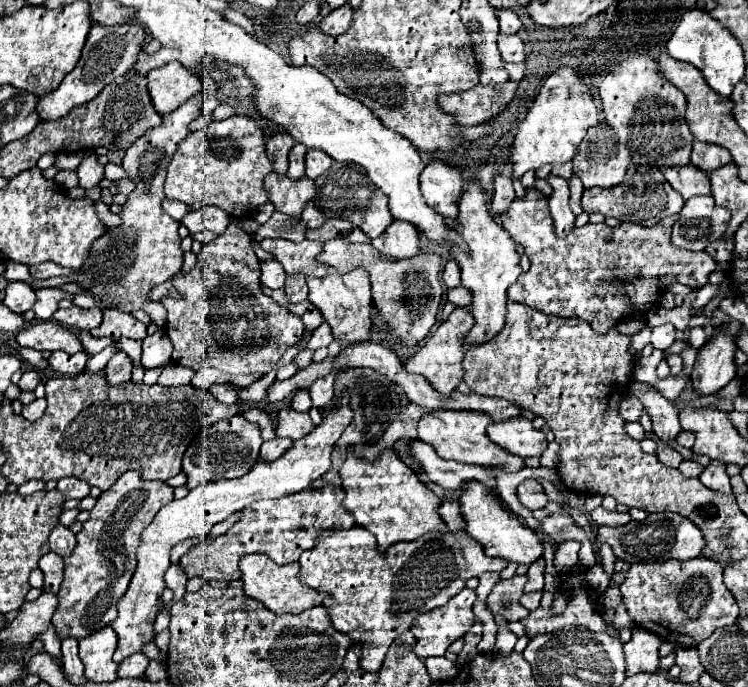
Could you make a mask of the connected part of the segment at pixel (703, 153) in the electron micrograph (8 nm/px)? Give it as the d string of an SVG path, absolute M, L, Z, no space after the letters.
M695 141L693 143L693 153L691 153L691 163L695 167L699 167L701 171L715 171L717 167L723 167L725 163L731 163L731 155L729 151L725 151L725 147L719 145L711 145L711 143L701 143Z

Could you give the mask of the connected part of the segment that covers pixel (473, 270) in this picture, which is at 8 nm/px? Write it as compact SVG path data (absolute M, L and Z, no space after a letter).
M477 183L469 185L469 189L459 199L459 217L457 219L445 219L445 225L453 231L457 231L463 241L469 247L469 253L465 253L461 247L451 245L449 251L455 257L459 269L461 269L461 285L473 293L471 301L471 315L475 319L475 325L469 333L463 335L463 345L483 345L487 339L493 339L505 325L505 305L507 305L507 289L517 281L521 275L519 267L519 255L515 251L515 243L509 237L509 233L493 219L489 213L489 205L485 199L485 193Z

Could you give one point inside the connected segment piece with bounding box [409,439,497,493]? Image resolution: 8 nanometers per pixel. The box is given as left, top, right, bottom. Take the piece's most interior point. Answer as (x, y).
(451, 475)

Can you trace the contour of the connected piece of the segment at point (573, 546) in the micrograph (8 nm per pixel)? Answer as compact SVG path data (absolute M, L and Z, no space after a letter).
M563 541L559 545L559 551L555 555L555 567L559 573L577 565L579 549L581 549L581 543L577 543L577 541Z

